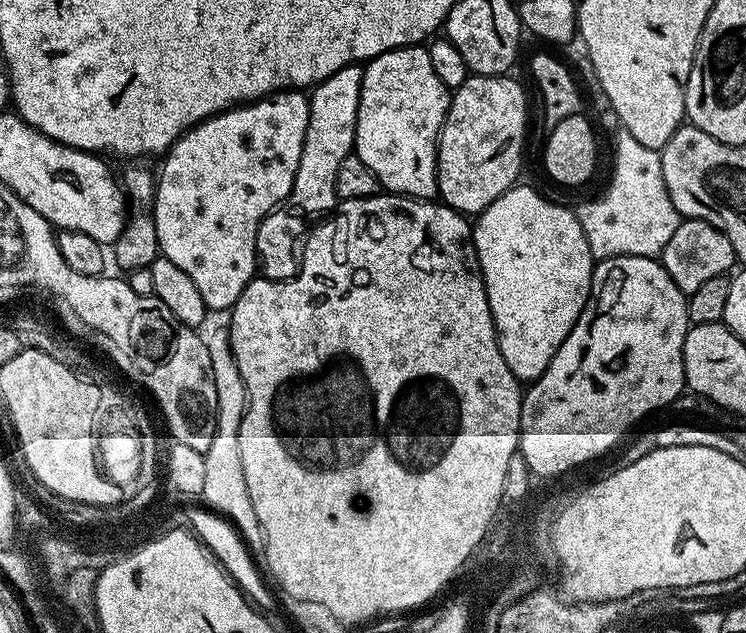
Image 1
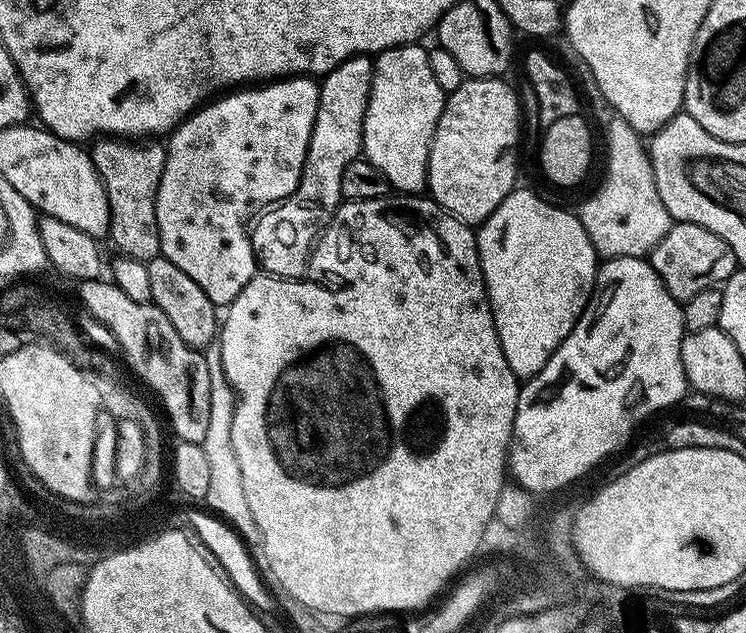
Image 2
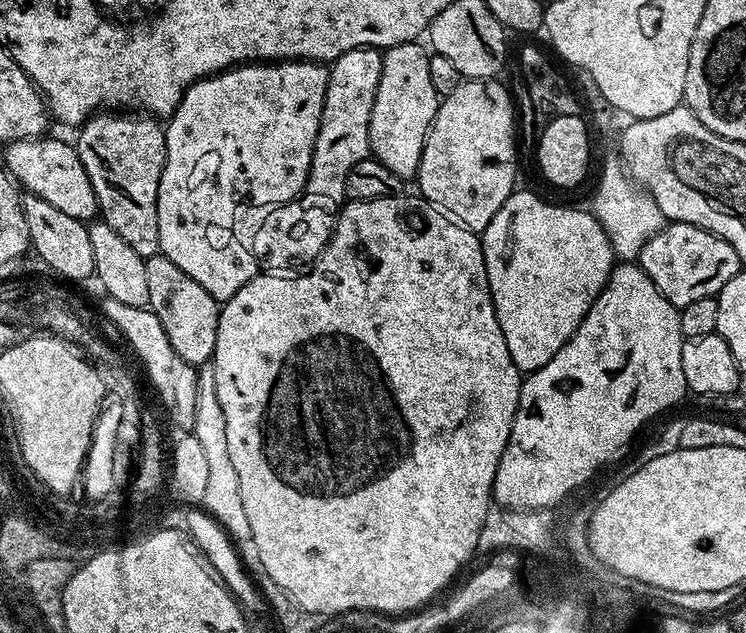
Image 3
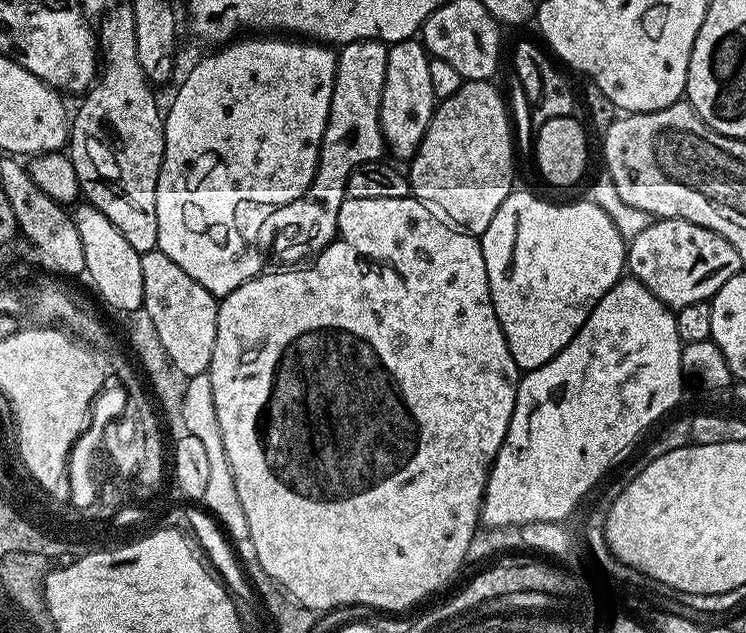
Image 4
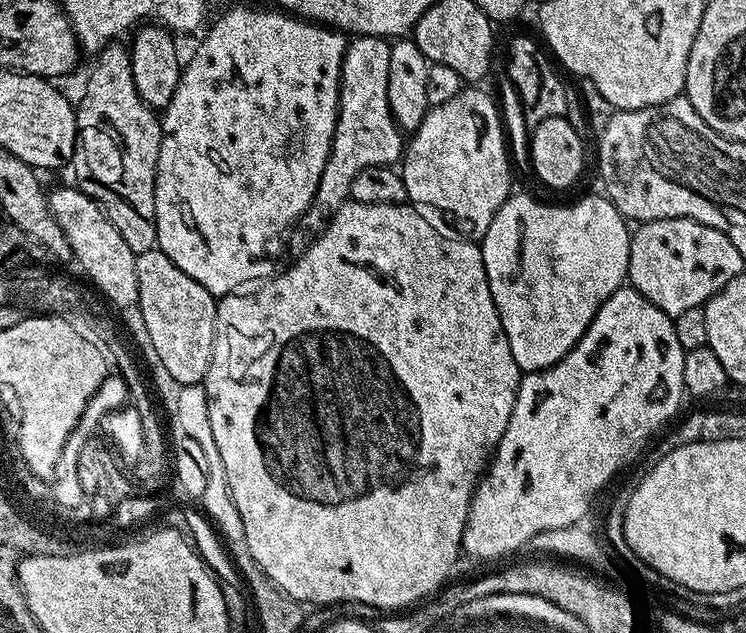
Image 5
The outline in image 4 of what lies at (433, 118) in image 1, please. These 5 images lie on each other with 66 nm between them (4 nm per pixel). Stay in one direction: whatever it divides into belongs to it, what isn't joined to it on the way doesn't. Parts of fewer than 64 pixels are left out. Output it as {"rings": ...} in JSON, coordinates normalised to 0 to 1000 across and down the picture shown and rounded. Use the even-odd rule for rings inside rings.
{"rings":[[[562,62],[540,63],[524,71],[517,92],[517,130],[512,136],[512,167],[509,169],[509,204],[515,213],[515,224],[521,242],[532,246],[532,254],[551,254],[558,245],[560,231],[576,199],[576,186],[584,179],[587,156],[576,133],[576,90],[572,76]]]}

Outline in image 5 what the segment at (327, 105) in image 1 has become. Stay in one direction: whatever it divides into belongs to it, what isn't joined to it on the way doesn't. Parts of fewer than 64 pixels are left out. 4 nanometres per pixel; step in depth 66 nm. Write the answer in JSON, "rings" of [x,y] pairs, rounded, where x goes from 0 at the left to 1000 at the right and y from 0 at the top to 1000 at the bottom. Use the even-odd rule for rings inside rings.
{"rings":[[[480,57],[466,65],[466,79],[461,84],[456,106],[456,172],[445,220],[445,242],[437,250],[437,262],[424,302],[422,316],[428,322],[452,322],[457,327],[469,311],[469,288],[475,288],[484,269],[491,269],[491,262],[529,261],[542,245],[544,221],[525,183],[520,153],[524,77],[525,70],[512,57]]]}

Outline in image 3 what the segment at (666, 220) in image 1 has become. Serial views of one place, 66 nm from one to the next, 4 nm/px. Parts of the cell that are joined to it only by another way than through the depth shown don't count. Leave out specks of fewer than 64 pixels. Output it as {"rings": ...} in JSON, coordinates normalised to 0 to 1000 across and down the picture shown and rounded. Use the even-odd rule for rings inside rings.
{"rings":[[[826,250],[811,262],[804,278],[804,292],[799,297],[799,311],[794,316],[791,333],[807,357],[822,400],[836,414],[851,412],[861,389],[866,389],[877,370],[889,363],[893,352],[887,332],[882,332],[882,319],[877,319],[869,302],[850,289],[835,258]]]}

